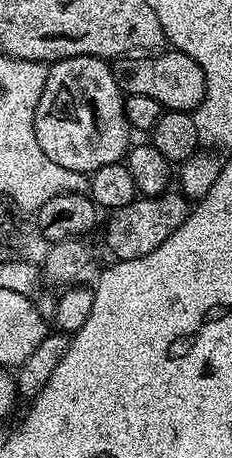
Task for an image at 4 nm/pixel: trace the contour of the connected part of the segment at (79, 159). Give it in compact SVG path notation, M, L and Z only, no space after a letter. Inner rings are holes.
M77 56L56 60L49 65L48 82L44 82L44 94L40 94L40 102L36 106L34 129L40 150L44 150L56 166L89 174L100 170L100 166L119 163L131 147L132 129L125 116L124 92L120 80L114 77L110 68L113 67L100 56Z

